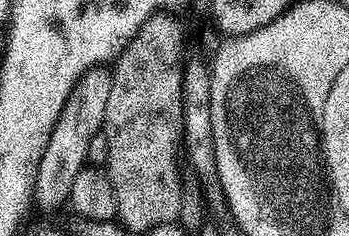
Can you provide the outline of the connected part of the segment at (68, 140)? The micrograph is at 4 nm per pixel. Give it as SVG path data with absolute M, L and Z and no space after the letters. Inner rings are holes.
M98 67L89 69L75 83L37 164L37 174L33 180L33 201L36 208L38 205L41 209L57 209L68 202L75 175L79 175L79 171L86 168L89 160L91 139L95 139L95 135L102 132L112 82L112 72L108 68Z

